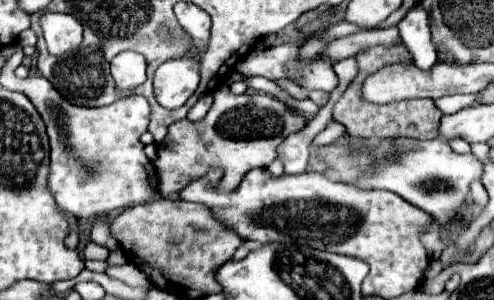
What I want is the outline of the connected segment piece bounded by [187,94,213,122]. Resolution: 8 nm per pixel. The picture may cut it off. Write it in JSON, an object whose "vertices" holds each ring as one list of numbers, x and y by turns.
{"vertices":[[205,94,200,97,196,104,188,112,187,118,192,121,200,121,205,117,213,103,211,94]]}

